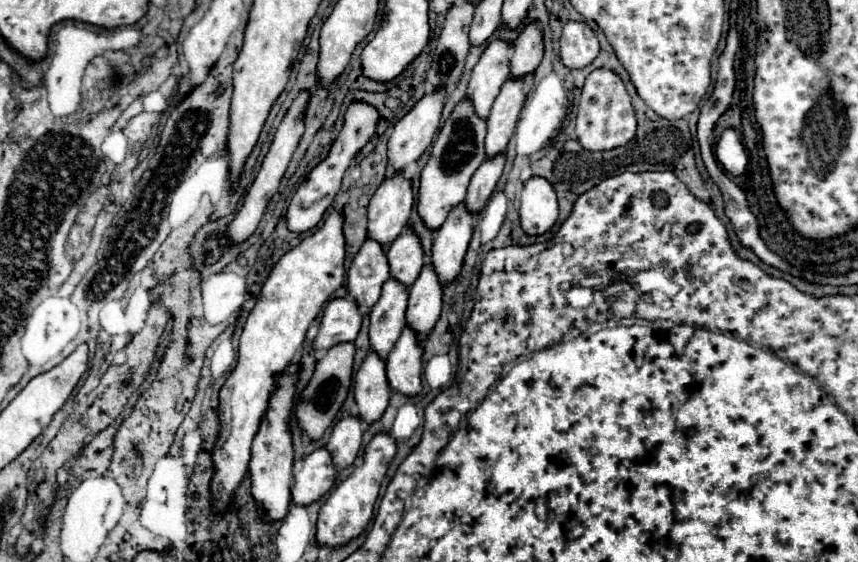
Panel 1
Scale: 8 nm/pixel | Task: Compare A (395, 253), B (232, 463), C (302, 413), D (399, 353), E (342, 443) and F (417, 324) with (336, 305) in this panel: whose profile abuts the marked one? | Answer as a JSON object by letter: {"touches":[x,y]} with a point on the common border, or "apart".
{"A":"apart","B":{"touches":[326,304]},"C":{"touches":[338,343]},"D":"apart","E":"apart","F":"apart"}

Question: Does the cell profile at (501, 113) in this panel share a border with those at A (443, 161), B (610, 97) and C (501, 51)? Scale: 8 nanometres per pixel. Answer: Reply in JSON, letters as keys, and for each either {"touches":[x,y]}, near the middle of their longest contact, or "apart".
{"A":{"touches":[484,139]},"B":"apart","C":{"touches":[496,97]}}

